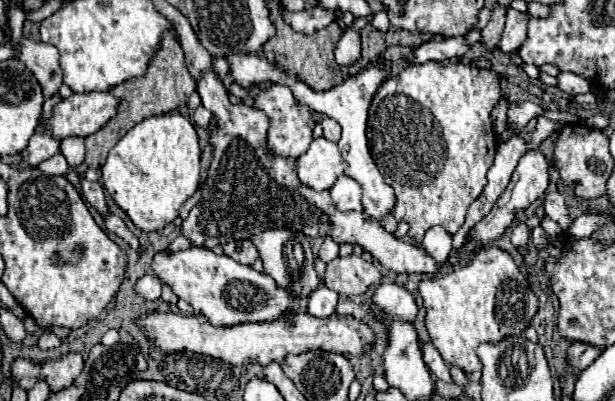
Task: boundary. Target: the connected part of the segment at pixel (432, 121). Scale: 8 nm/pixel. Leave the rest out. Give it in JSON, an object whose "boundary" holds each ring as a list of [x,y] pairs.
{"boundary":[[[436,61],[408,65],[396,79],[386,79],[376,91],[368,111],[368,147],[386,183],[396,191],[398,203],[392,215],[396,221],[406,219],[410,223],[408,235],[416,243],[422,243],[424,233],[434,225],[442,225],[448,233],[456,233],[464,223],[470,203],[482,193],[486,171],[498,147],[490,123],[490,109],[500,97],[502,91],[496,73],[460,61],[446,65]]]}

